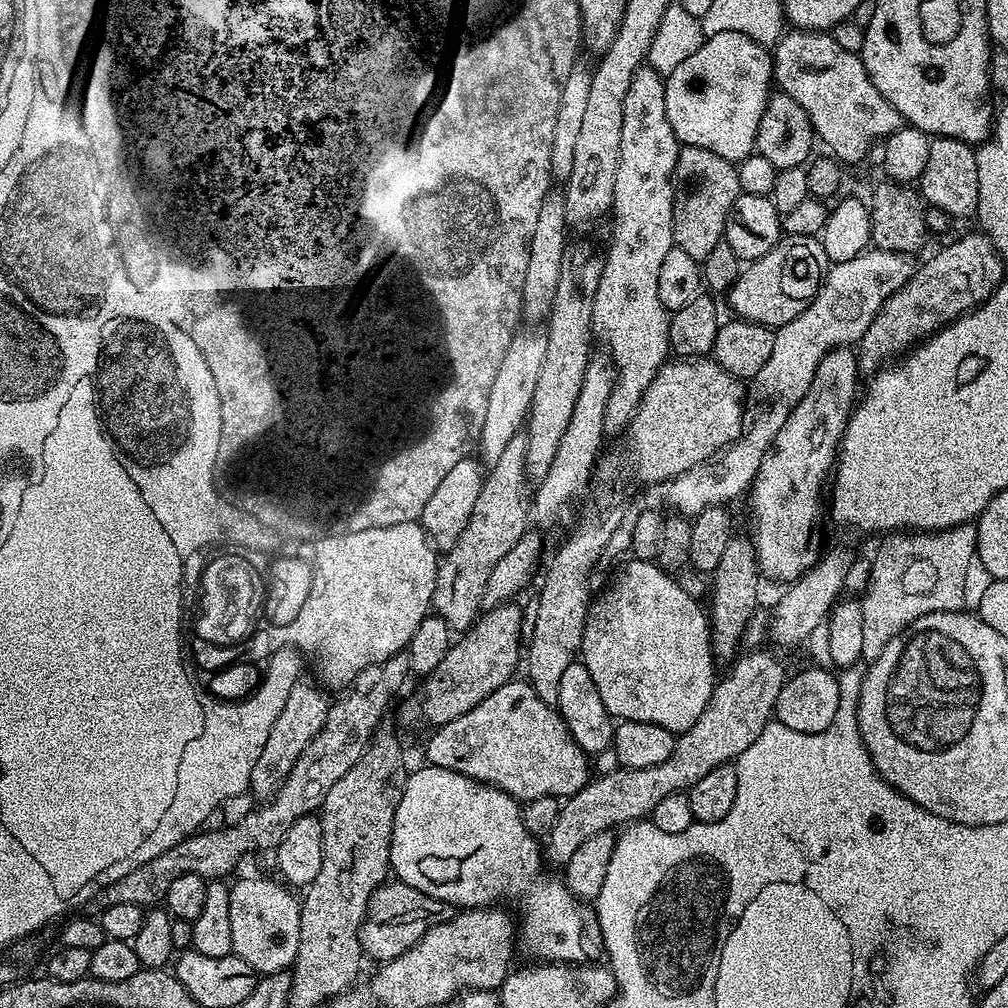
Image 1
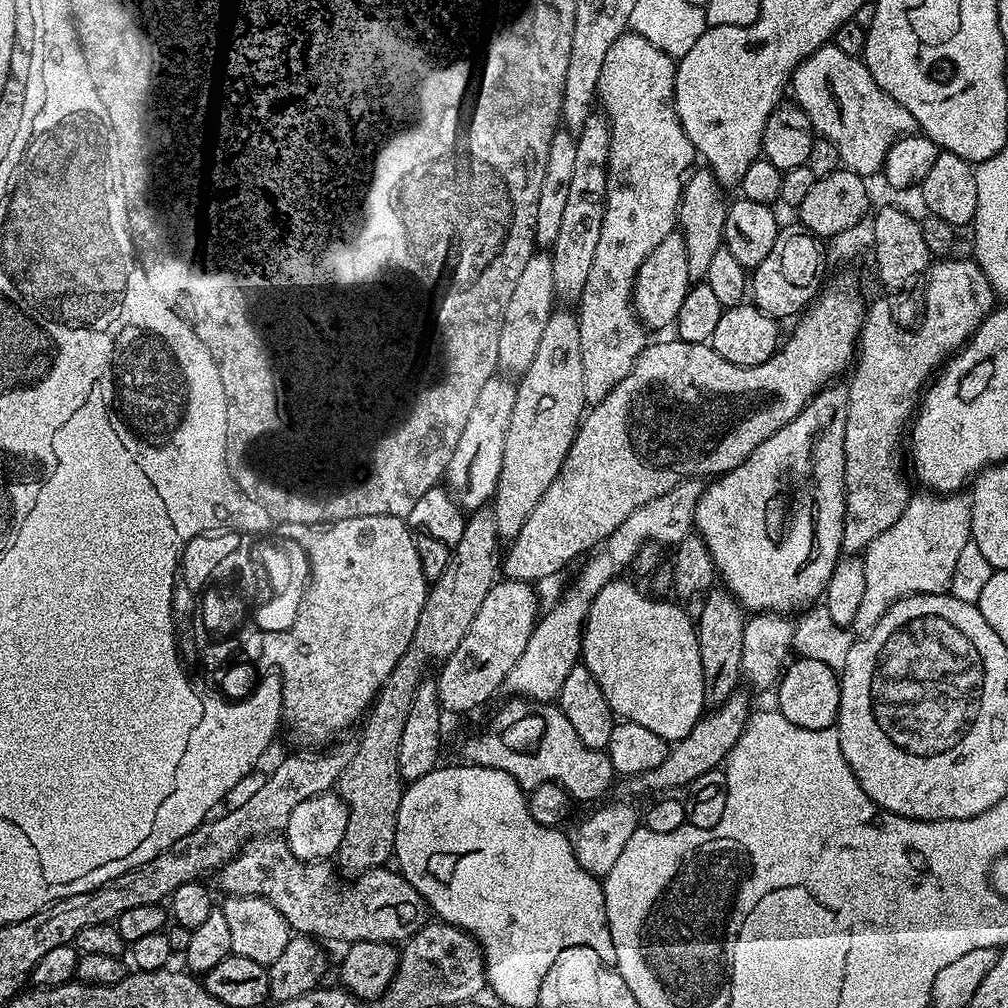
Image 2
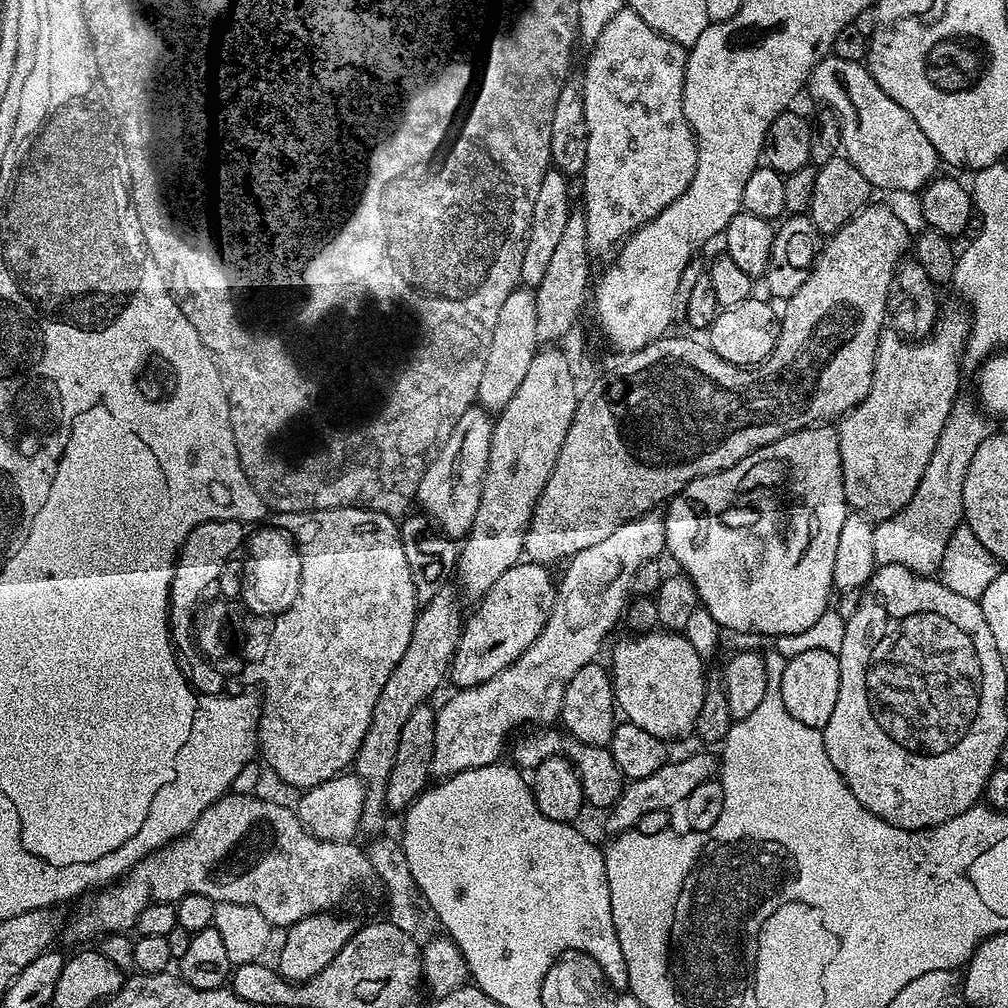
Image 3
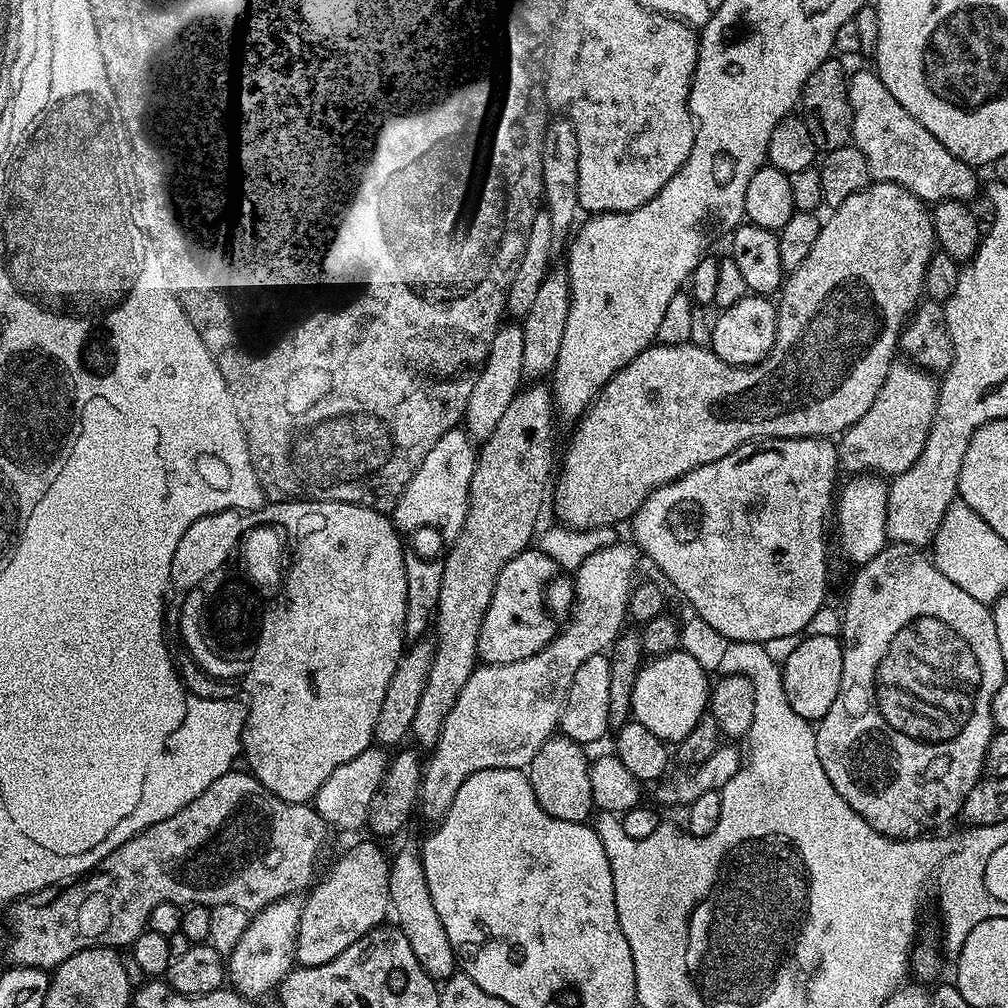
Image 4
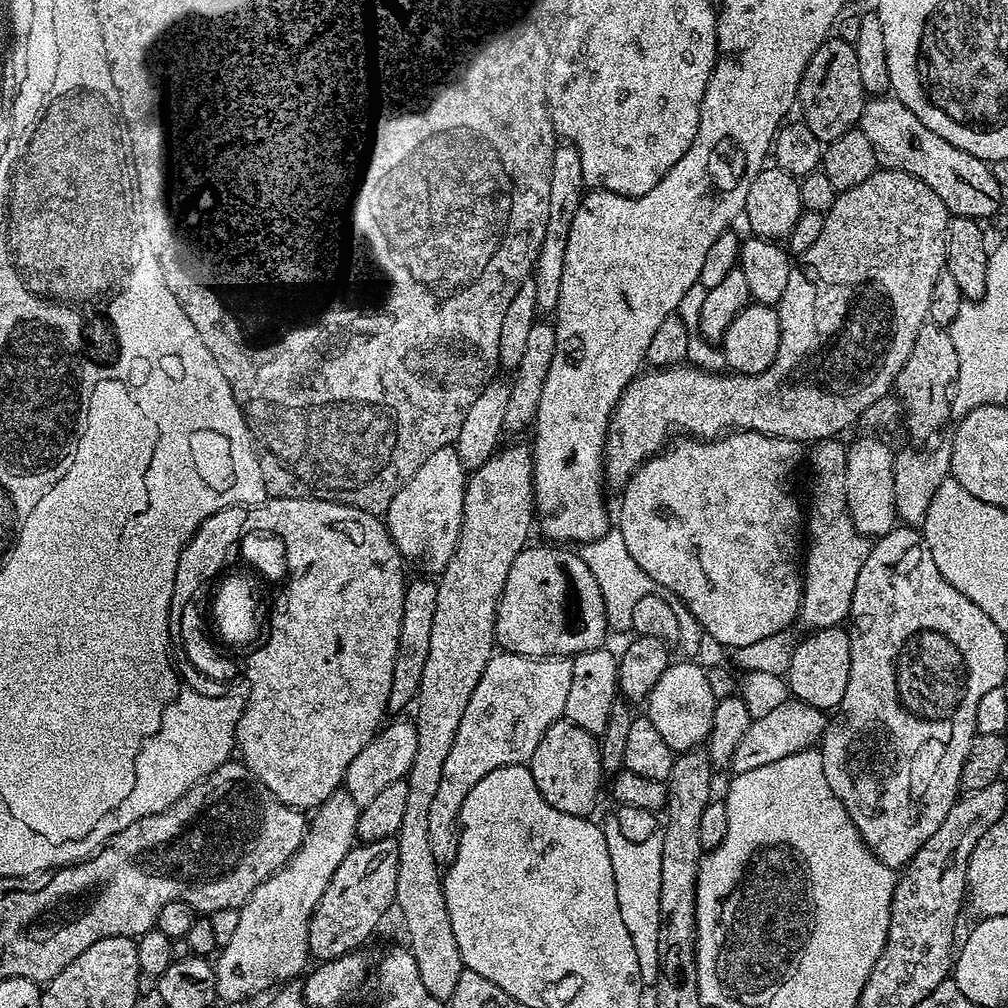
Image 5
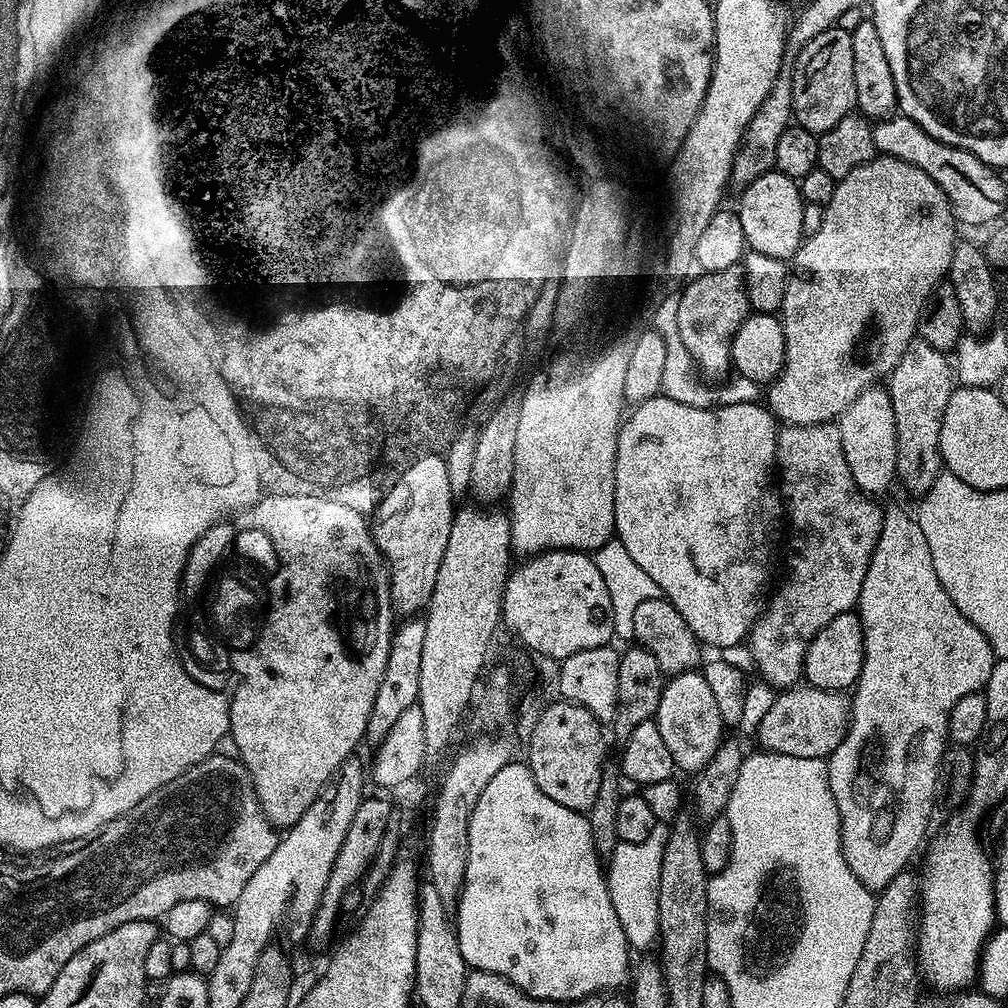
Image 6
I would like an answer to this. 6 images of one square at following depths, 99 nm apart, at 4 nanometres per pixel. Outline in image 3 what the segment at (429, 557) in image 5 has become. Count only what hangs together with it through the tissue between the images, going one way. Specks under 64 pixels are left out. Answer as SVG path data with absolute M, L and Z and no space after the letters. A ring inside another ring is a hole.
M480 407L476 412L472 412L468 408L466 414L462 414L462 418L458 418L454 430L450 430L450 434L445 438L444 443L440 445L435 455L429 459L422 474L422 482L418 482L415 503L418 508L420 504L419 511L429 521L434 522L435 527L449 540L463 541L464 537L468 535L470 526L474 526L474 516L478 514L478 502L482 498L486 462L490 458L493 423L493 417L483 408Z

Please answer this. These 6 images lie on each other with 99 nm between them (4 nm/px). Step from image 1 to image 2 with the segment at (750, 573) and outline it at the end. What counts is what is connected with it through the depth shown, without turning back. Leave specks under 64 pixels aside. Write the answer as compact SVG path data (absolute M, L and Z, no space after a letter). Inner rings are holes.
M716 586L703 597L700 620L695 621L698 638L698 655L702 657L702 686L704 703L709 709L717 708L741 687L742 634L744 633L745 609L735 596L723 587Z

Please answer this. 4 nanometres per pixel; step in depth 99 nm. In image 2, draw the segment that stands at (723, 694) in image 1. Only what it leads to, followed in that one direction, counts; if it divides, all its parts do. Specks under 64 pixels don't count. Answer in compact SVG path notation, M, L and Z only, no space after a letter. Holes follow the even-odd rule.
M738 690L726 702L719 704L717 708L705 711L699 722L686 734L686 738L675 741L668 749L666 762L662 766L654 766L646 774L629 779L628 788L632 792L656 792L652 794L668 794L671 788L687 789L694 778L698 778L707 772L715 772L727 761L734 742L742 734L742 730L748 725L750 707L748 700L743 696L743 691Z

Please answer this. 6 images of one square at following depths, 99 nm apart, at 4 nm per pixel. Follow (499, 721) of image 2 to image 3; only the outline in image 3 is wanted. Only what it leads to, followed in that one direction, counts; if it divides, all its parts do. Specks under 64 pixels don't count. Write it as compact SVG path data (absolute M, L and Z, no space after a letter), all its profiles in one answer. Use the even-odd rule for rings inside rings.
M536 726L520 735L515 737L515 740L517 739L516 745L514 745L514 740L510 748L510 756L512 752L510 760L515 767L521 770L531 770L542 762L546 762L546 758L563 756L565 760L575 766L578 778L582 782L584 799L591 807L593 804L596 808L607 810L611 808L612 803L622 794L626 777L618 770L618 762L614 762L612 751L608 747L590 746L589 744L573 740L567 734L562 735L561 729L556 726ZM524 734L525 736L520 736ZM560 736L562 737L561 740Z

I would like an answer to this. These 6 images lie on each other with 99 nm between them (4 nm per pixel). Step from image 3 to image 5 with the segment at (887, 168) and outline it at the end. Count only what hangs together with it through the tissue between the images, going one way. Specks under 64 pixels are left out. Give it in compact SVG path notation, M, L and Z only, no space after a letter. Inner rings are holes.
M888 94L869 99L860 115L858 127L862 134L866 134L880 168L899 170L926 182L926 186L930 186L930 190L934 190L934 194L942 198L952 216L965 216L984 222L998 208L1002 199L1000 180L988 169L991 168L989 161L979 160L974 154L966 154L966 150L958 150L958 146L950 146L950 142L946 142L944 136L934 134L934 130L930 130L930 126L923 124L913 112L906 110L906 106L900 100Z

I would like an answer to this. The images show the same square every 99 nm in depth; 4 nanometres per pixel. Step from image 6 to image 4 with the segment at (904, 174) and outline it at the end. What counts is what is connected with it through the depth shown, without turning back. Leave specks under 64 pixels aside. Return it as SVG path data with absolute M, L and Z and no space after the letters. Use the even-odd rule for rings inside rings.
M872 182L868 187L858 190L858 194L850 194L850 198L846 198L846 202L842 202L837 208L831 209L829 220L825 219L820 225L820 233L818 234L818 242L814 242L814 247L810 249L810 254L806 254L806 262L802 262L802 266L798 266L790 273L787 273L786 279L778 293L778 307L776 317L778 317L778 330L776 331L776 344L772 348L771 354L761 364L753 364L751 366L741 366L739 364L727 364L722 362L722 358L718 358L712 352L711 347L704 346L699 348L696 342L686 344L656 344L639 352L638 355L630 361L622 370L618 370L610 377L604 387L600 389L595 398L589 403L587 412L580 417L576 428L572 432L572 441L568 444L568 449L564 452L564 465L559 465L558 475L554 480L554 488L556 484L556 497L551 497L550 504L556 507L556 516L561 525L565 528L577 528L583 530L585 528L607 528L609 526L620 526L620 523L631 521L636 515L636 511L642 506L642 502L646 502L646 498L656 488L660 488L663 484L674 482L678 478L682 478L690 470L694 470L698 466L706 466L710 462L718 462L722 458L726 458L726 454L730 454L736 448L741 448L743 444L763 440L765 438L787 438L790 436L823 436L825 438L836 438L844 433L850 426L854 426L854 422L858 422L858 418L862 418L862 414L866 414L866 410L870 410L870 402L874 402L874 398L878 398L878 390L882 390L882 382L886 382L886 374L892 368L894 361L898 356L898 345L900 343L900 334L904 331L915 307L921 303L922 293L924 290L924 275L926 274L926 266L930 262L932 253L937 251L938 245L936 235L934 234L934 226L932 225L932 213L929 205L925 201L920 200L910 190L906 190L901 184L894 182Z

